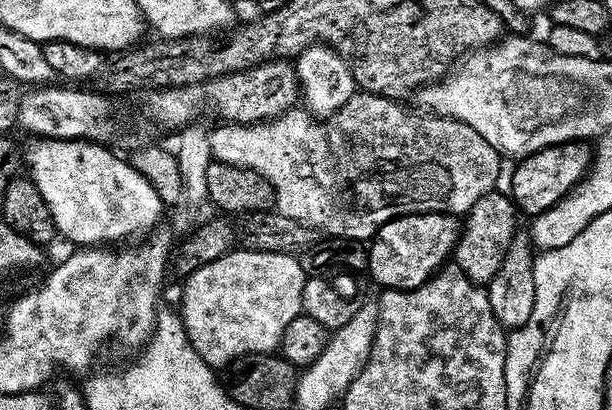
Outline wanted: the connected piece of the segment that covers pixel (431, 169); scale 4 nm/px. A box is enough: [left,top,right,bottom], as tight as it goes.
[208,90,500,242]

